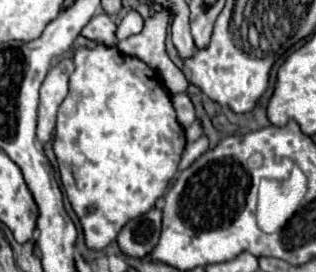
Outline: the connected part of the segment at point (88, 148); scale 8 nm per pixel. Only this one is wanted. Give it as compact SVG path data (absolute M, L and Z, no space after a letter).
M96 44L92 48L76 48L74 66L68 96L62 100L58 110L52 148L58 160L64 192L72 210L80 218L86 246L92 250L104 250L118 238L118 232L130 220L144 216L164 198L168 184L178 172L186 136L184 128L176 120L170 92L164 88L158 72L154 72L146 62L122 54L118 46Z

